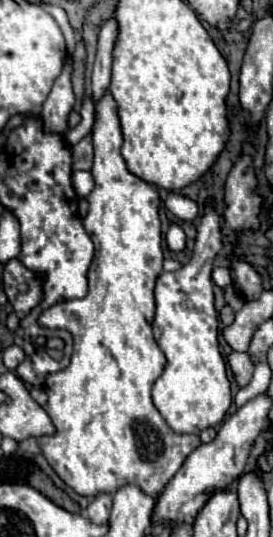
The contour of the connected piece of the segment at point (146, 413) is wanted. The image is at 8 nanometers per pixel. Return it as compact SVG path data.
M110 91L96 103L96 115L92 125L94 145L94 189L86 197L88 213L82 219L84 229L90 235L96 253L88 271L88 293L82 299L64 301L48 307L40 315L40 325L48 329L64 329L74 337L72 363L46 377L48 403L44 405L50 415L56 435L40 437L40 449L58 477L70 485L78 495L114 493L124 483L134 483L148 495L156 497L164 491L166 483L180 469L184 459L200 447L198 435L176 435L152 403L152 385L160 377L166 357L152 337L154 317L154 285L162 273L162 233L160 233L160 195L152 185L132 175L126 161L120 155L122 131L118 119L118 105Z

